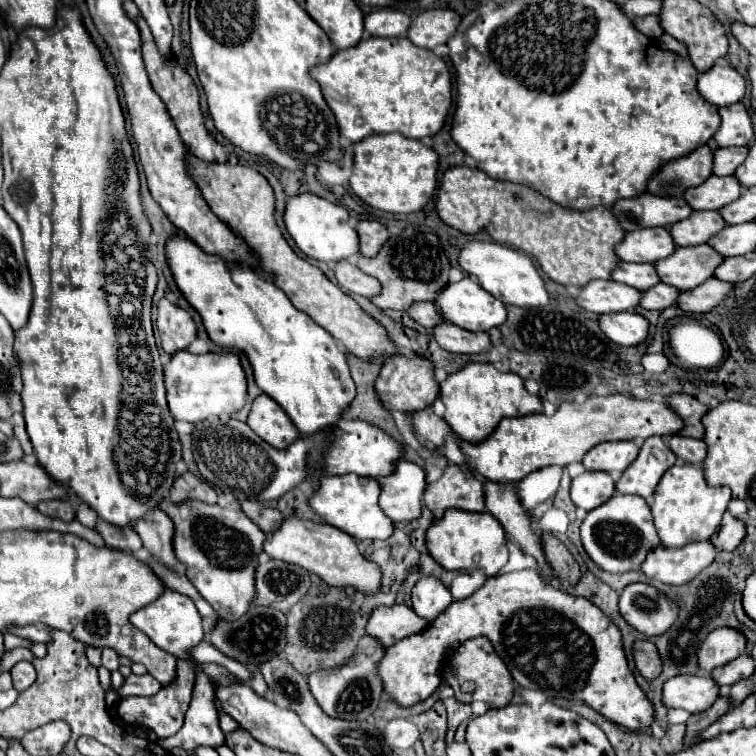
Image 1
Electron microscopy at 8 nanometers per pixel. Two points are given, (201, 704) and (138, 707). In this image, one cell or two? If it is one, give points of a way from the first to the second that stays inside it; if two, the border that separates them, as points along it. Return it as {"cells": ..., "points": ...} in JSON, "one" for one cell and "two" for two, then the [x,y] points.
{"cells":"two","points":[[160,740],[173,736],[183,726],[185,720],[185,713],[187,712],[188,706],[191,702],[191,695],[193,687],[195,686],[196,676]]}

